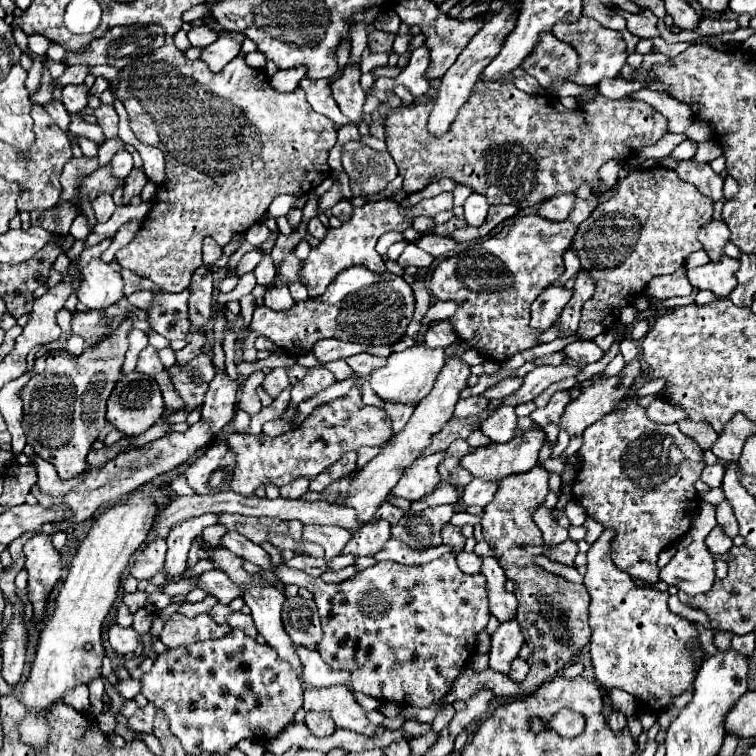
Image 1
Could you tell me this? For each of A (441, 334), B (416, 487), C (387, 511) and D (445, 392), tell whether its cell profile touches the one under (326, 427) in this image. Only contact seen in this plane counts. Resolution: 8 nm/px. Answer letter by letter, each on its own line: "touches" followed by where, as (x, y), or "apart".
A: apart
B: apart
C: apart
D: touches (388, 441)

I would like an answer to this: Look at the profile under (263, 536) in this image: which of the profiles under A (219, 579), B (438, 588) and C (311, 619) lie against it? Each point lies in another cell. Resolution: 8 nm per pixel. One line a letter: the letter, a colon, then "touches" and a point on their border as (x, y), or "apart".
A: apart
B: touches (244, 536)
C: apart

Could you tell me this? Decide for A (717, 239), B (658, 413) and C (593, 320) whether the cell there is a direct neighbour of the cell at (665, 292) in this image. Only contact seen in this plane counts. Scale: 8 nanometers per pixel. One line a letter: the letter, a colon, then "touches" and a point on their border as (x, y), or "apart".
A: apart
B: apart
C: touches (661, 275)

